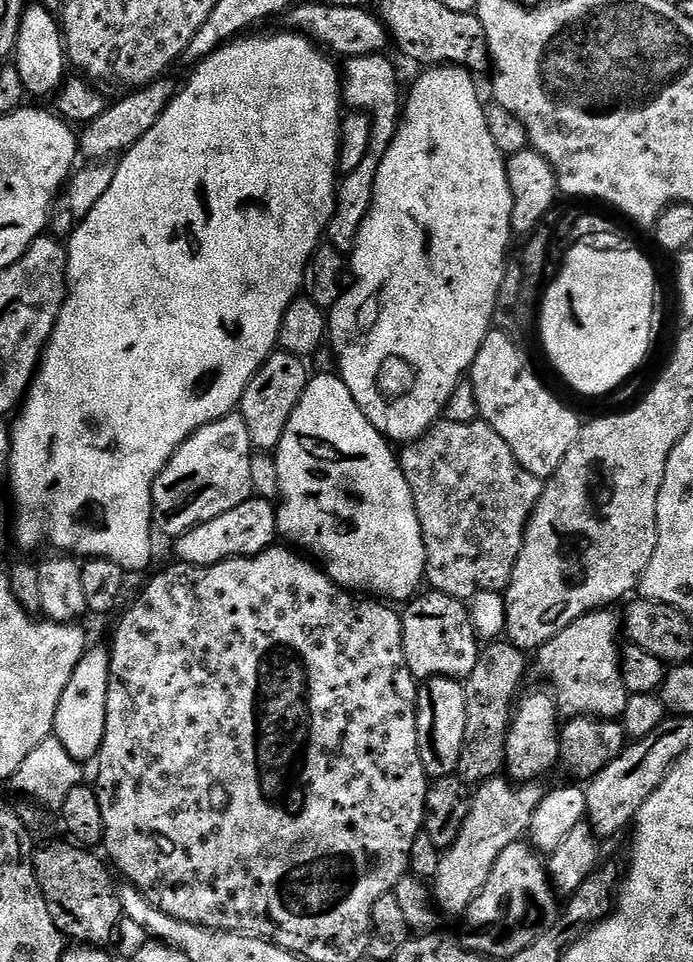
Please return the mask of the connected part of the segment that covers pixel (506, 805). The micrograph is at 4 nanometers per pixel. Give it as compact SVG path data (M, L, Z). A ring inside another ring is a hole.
M493 778L475 789L460 837L443 849L438 870L430 884L434 903L443 915L445 912L448 916L463 917L482 886L486 886L486 878L490 878L490 870L498 854L527 833L530 818L534 810L538 810L538 802L542 802L545 794L545 789L540 786L536 782L517 786L507 779Z

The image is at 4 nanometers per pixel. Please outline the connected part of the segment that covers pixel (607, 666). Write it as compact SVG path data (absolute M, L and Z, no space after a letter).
M597 610L570 622L566 630L562 630L554 638L540 645L535 653L536 664L540 667L541 674L552 683L551 691L554 693L556 710L561 717L595 716L602 720L616 720L623 717L630 693L620 676L618 648L616 652L616 635L619 637L621 632L622 620L617 613L615 616L612 610Z

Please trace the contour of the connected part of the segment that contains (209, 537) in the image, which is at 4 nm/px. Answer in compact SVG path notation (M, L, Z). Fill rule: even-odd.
M250 498L210 522L202 522L189 532L175 537L176 560L190 564L194 568L209 568L224 560L238 560L246 556L256 556L277 543L276 510L268 498Z

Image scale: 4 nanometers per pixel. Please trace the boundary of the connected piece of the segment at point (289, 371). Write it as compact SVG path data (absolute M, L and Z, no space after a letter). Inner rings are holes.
M276 350L265 360L246 386L238 409L239 416L246 424L246 434L253 449L268 454L280 445L288 420L294 414L309 379L309 365L301 357Z

